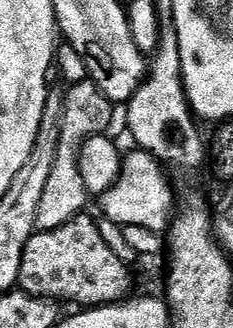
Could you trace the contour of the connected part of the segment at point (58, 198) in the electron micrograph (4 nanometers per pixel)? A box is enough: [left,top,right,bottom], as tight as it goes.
[35,81,114,231]

